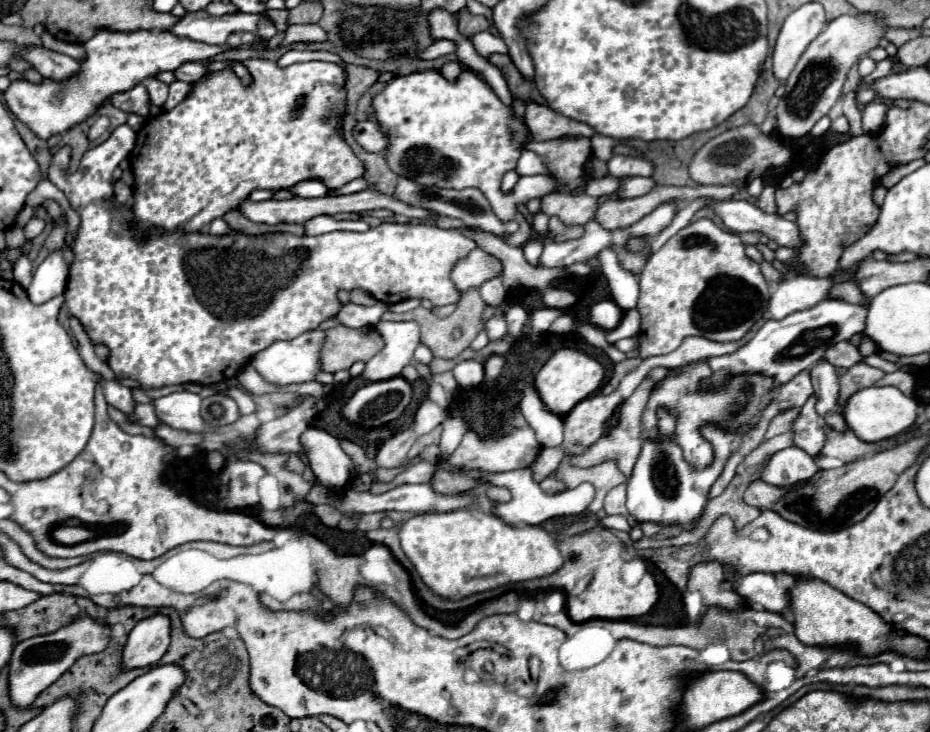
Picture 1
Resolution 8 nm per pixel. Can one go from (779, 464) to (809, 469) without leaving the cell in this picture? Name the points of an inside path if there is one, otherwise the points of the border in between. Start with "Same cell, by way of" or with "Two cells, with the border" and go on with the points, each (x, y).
Same cell, by way of (792, 455)

